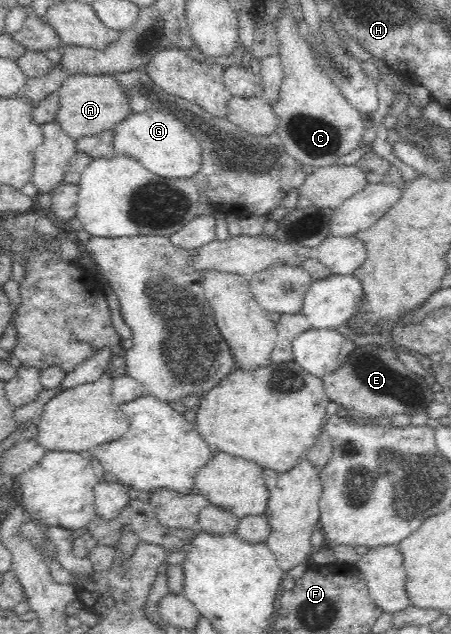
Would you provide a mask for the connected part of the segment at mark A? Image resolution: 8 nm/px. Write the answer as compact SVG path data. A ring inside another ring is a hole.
M74 74L64 82L64 85L58 90L59 110L56 115L55 122L70 136L75 142L80 138L88 138L88 136L98 136L102 132L113 131L122 120L126 120L131 113L129 96L121 86L117 78L117 74L96 74L89 76L88 74Z

